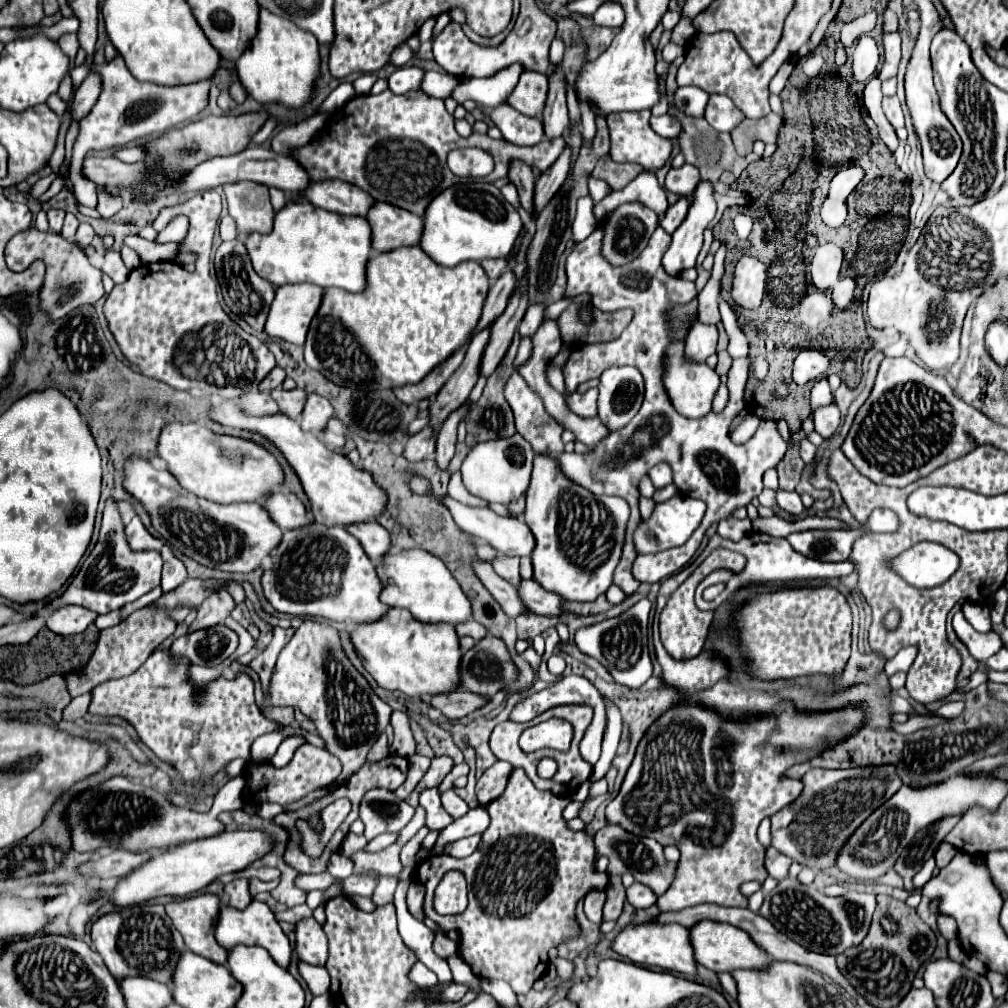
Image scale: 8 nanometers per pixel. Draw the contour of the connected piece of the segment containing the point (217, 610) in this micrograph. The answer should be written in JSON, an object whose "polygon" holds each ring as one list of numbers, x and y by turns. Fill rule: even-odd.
{"polygon":[[220,591,216,595,210,595,198,609,198,617,192,621,192,631,202,629,202,627,214,627,222,623,232,609,236,607,232,595,228,591]]}

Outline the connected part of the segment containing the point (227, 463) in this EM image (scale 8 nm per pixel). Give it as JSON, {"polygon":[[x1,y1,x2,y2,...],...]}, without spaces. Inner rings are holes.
{"polygon":[[196,423,166,425,164,433,160,433,158,455,168,463,172,475,176,475,186,491,222,505,240,501,262,503,284,485,282,465,268,449,250,439,220,435]]}

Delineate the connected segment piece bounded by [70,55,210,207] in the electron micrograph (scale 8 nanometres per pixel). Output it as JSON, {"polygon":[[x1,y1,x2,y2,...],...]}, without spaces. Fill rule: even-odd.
{"polygon":[[116,55,114,61,106,65,94,65,92,69,96,69,102,75,102,93,96,105,90,109,90,113,80,121,80,133,74,143,70,165,70,181,74,187,74,195,78,203,86,207,96,207,96,185,84,179,80,171,86,153,118,149,152,133,164,135,170,129,184,125,186,121,190,123,204,111,210,93,210,81,192,83,184,87,160,87,156,83,142,83,132,77,120,55]]}

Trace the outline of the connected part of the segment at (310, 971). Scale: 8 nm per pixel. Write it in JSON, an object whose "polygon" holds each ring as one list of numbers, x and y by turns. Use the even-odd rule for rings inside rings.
{"polygon":[[300,963,300,975,304,977,304,981,308,983,308,989,314,995,328,993,328,989,330,989,330,975,328,975,326,967,314,967,314,965,308,965,308,963]]}

